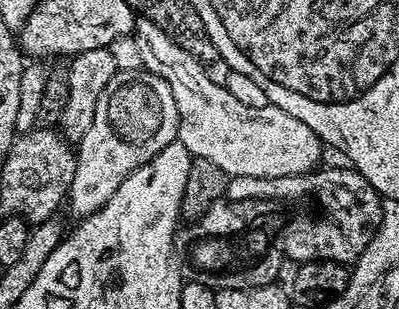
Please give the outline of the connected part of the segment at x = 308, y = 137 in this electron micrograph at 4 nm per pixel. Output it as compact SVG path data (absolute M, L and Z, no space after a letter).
M139 18L133 37L141 54L142 67L157 74L173 90L179 115L178 143L185 146L194 158L205 158L227 172L228 177L281 178L300 176L318 169L319 155L325 152L319 135L301 118L285 114L280 108L254 108L237 102L223 84L213 82L207 69L189 50L177 46L161 26Z

